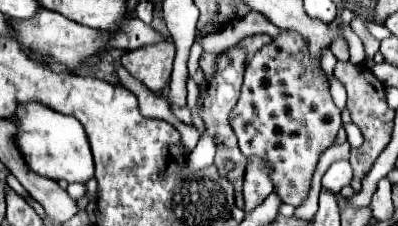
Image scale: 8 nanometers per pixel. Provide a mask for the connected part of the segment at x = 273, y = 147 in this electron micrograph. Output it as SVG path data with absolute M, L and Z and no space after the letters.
M281 30L269 46L263 46L245 68L245 82L237 106L229 114L231 128L245 158L261 158L271 166L273 190L293 206L305 202L319 156L335 144L341 128L341 110L335 106L325 74L315 66L305 38L293 30Z

